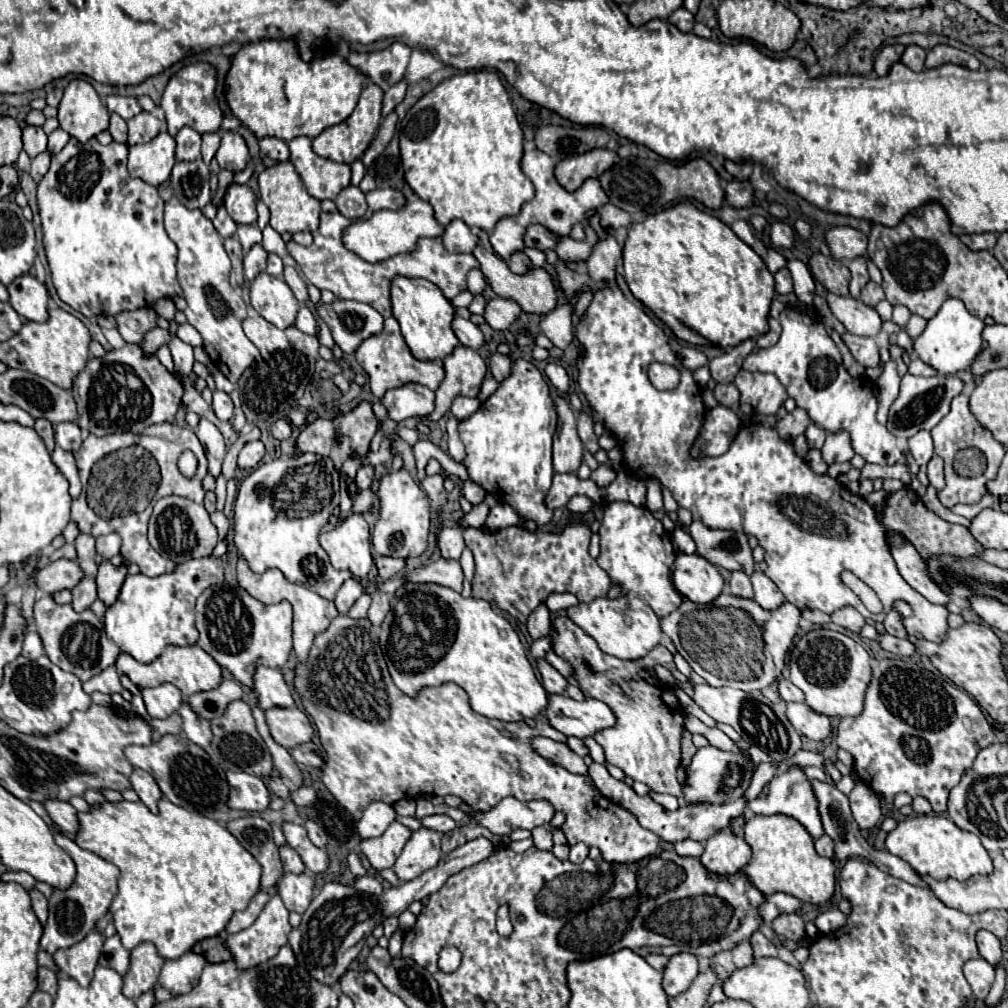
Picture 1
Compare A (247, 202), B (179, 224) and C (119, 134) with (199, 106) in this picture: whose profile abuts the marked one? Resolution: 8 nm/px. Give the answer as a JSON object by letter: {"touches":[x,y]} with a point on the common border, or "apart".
{"A":"apart","B":"apart","C":"apart"}

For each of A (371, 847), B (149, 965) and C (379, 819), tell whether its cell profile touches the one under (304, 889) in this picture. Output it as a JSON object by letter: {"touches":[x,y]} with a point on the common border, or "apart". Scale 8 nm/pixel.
{"A":"apart","B":"apart","C":"apart"}

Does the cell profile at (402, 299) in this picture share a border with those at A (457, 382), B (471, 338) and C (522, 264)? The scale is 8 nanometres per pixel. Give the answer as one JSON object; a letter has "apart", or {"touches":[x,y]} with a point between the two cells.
{"A":{"touches":[451,351]},"B":{"touches":[453,330]},"C":"apart"}

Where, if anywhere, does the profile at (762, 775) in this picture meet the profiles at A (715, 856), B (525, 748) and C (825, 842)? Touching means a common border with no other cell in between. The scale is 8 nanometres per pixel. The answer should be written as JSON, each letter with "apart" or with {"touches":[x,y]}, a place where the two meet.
{"A":{"touches":[715,833]},"B":{"touches":[622,807]},"C":"apart"}

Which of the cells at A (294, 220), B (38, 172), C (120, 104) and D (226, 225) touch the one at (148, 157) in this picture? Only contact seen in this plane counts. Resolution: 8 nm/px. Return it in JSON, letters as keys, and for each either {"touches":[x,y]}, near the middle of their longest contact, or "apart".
{"A":"apart","B":"apart","C":"apart","D":"apart"}

